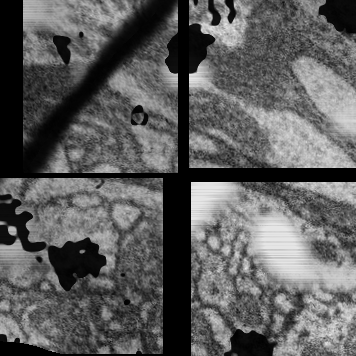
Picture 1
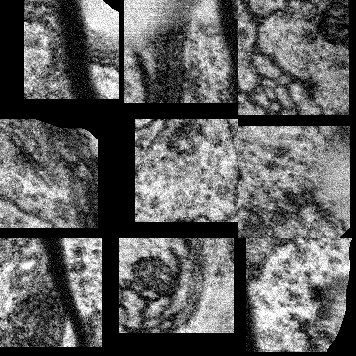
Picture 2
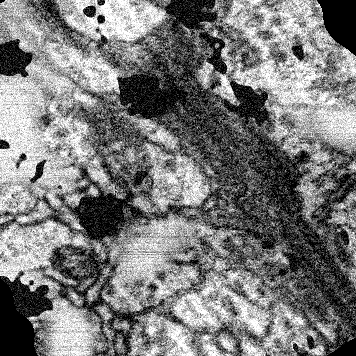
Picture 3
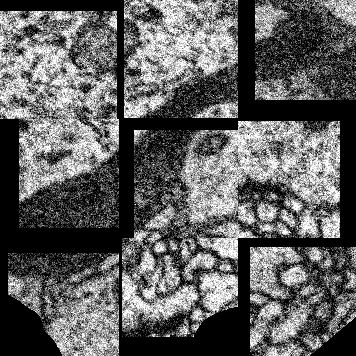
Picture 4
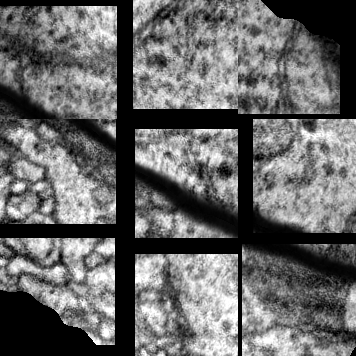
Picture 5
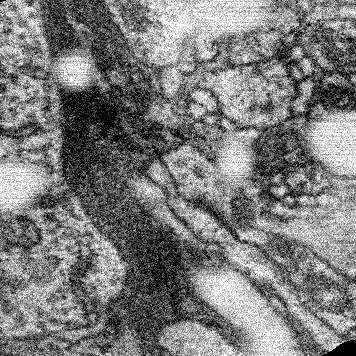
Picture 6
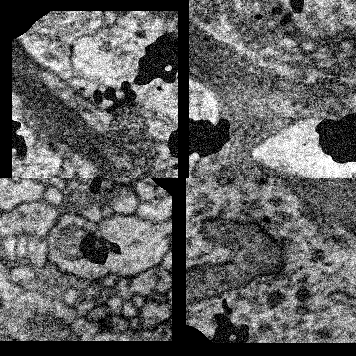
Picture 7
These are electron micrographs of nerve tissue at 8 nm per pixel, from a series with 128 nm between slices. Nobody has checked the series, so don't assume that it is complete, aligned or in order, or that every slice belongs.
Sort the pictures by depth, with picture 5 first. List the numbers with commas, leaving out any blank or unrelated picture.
5, 4, 2, 7, 3, 6, 1

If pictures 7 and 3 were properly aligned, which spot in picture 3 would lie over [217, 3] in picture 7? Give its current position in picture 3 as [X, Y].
[161, 171]

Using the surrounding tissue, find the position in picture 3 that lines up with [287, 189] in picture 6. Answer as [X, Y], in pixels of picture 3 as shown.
[89, 192]

